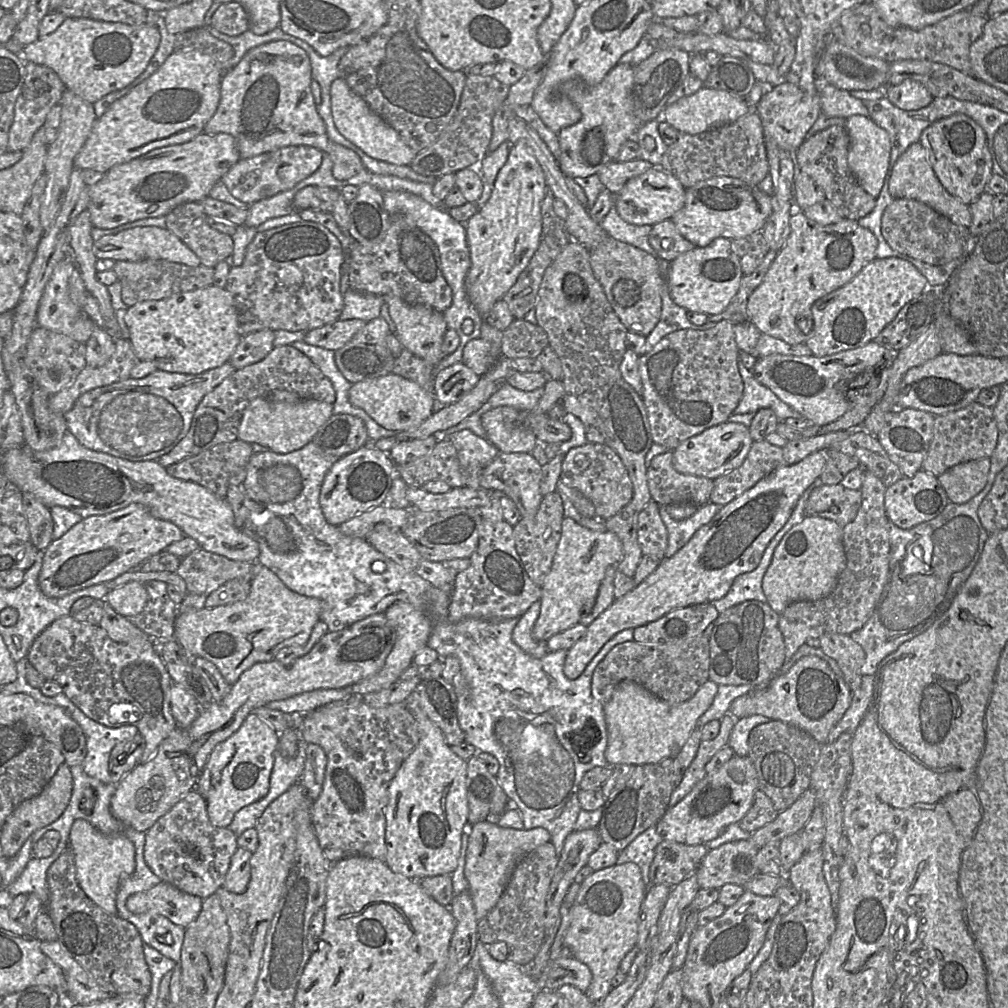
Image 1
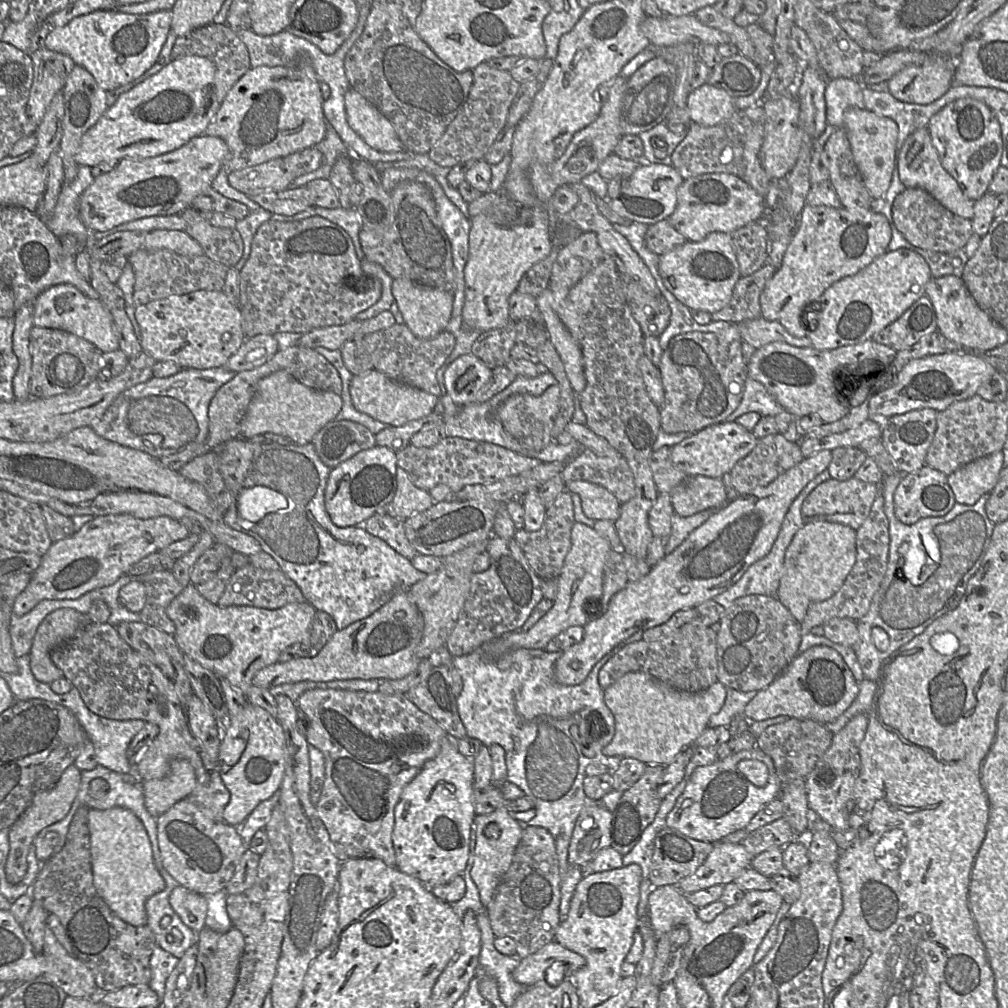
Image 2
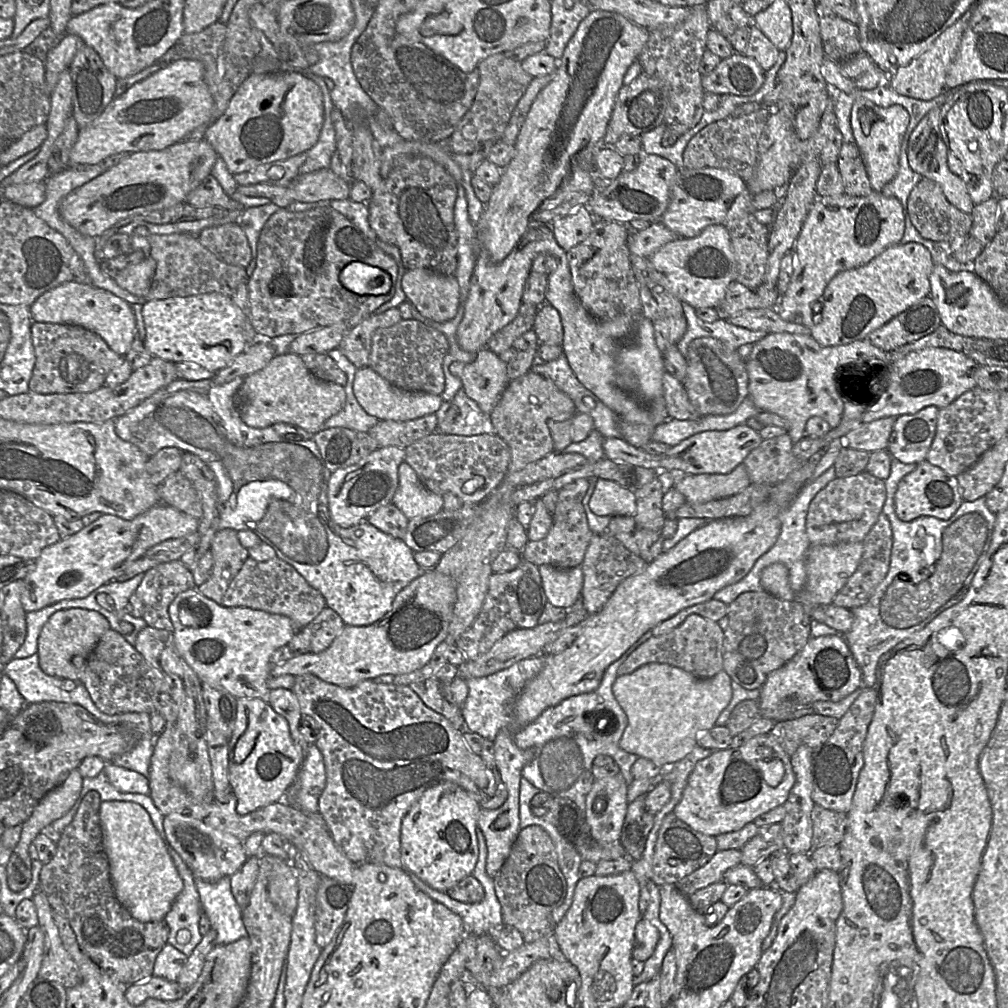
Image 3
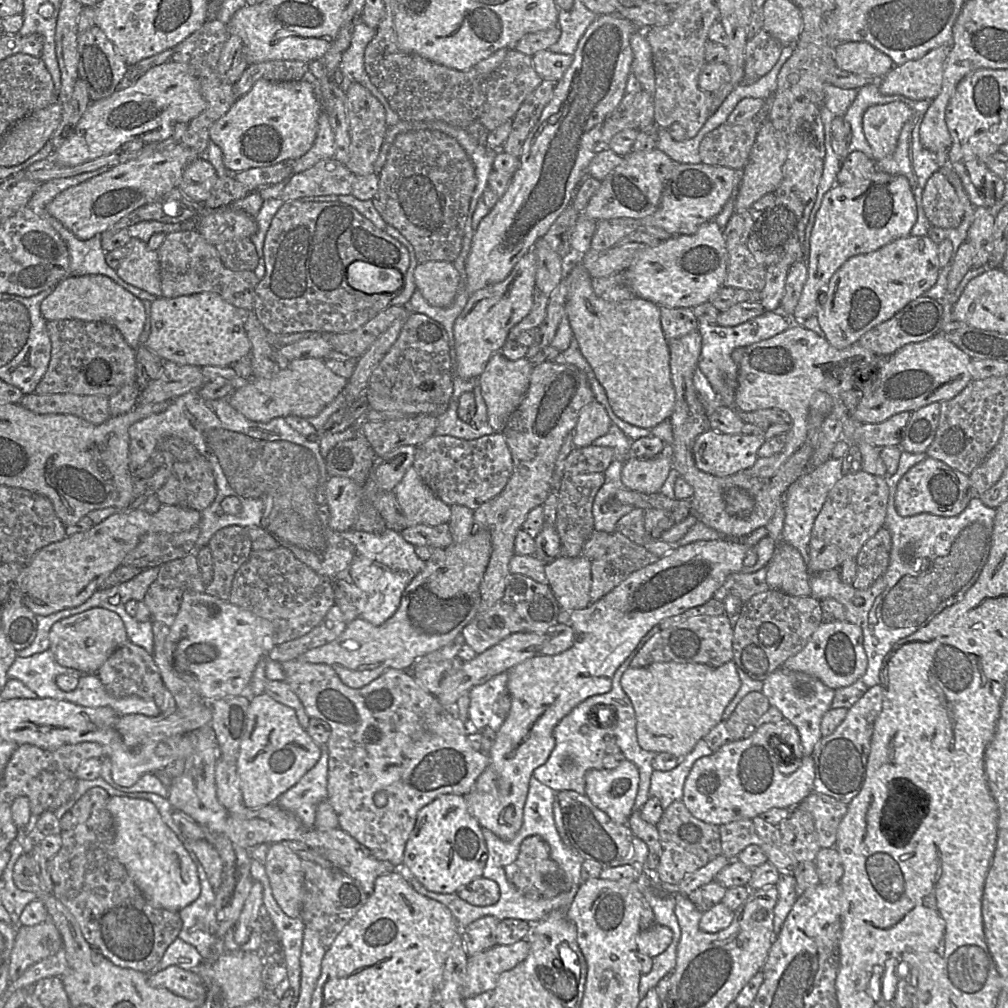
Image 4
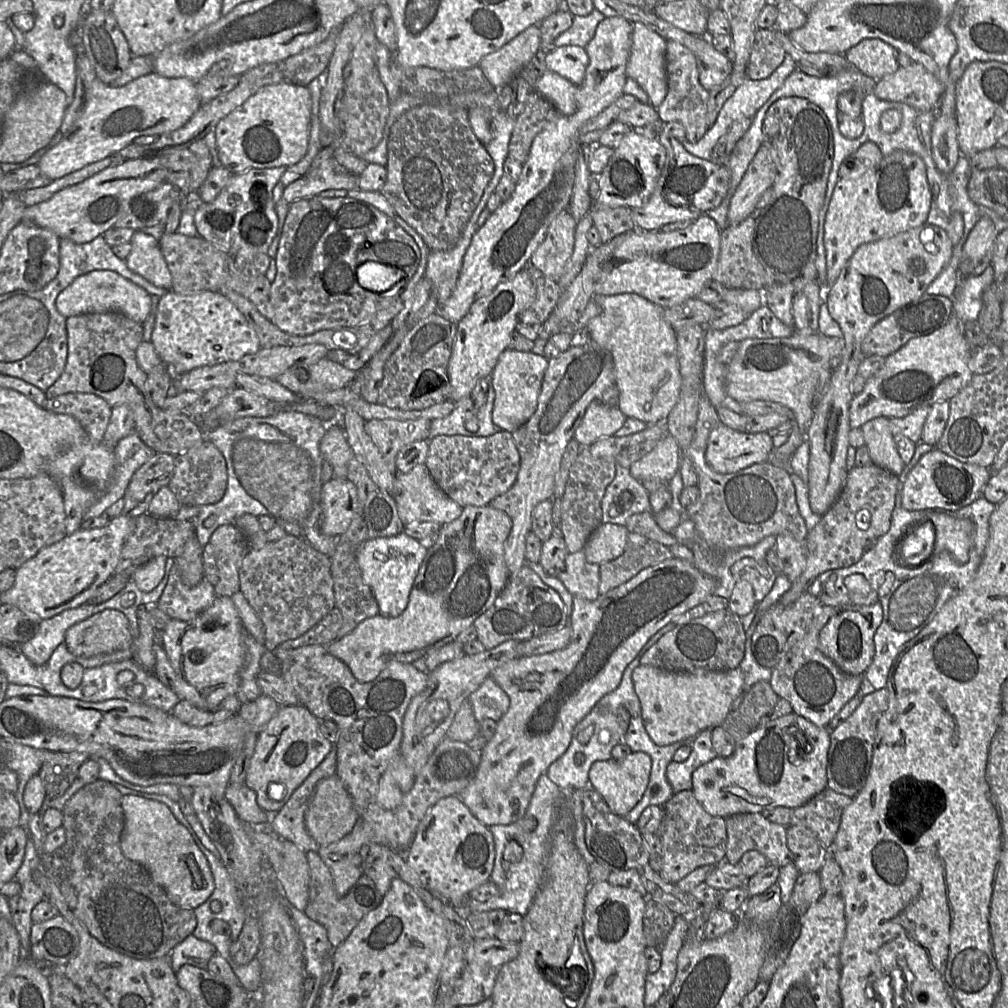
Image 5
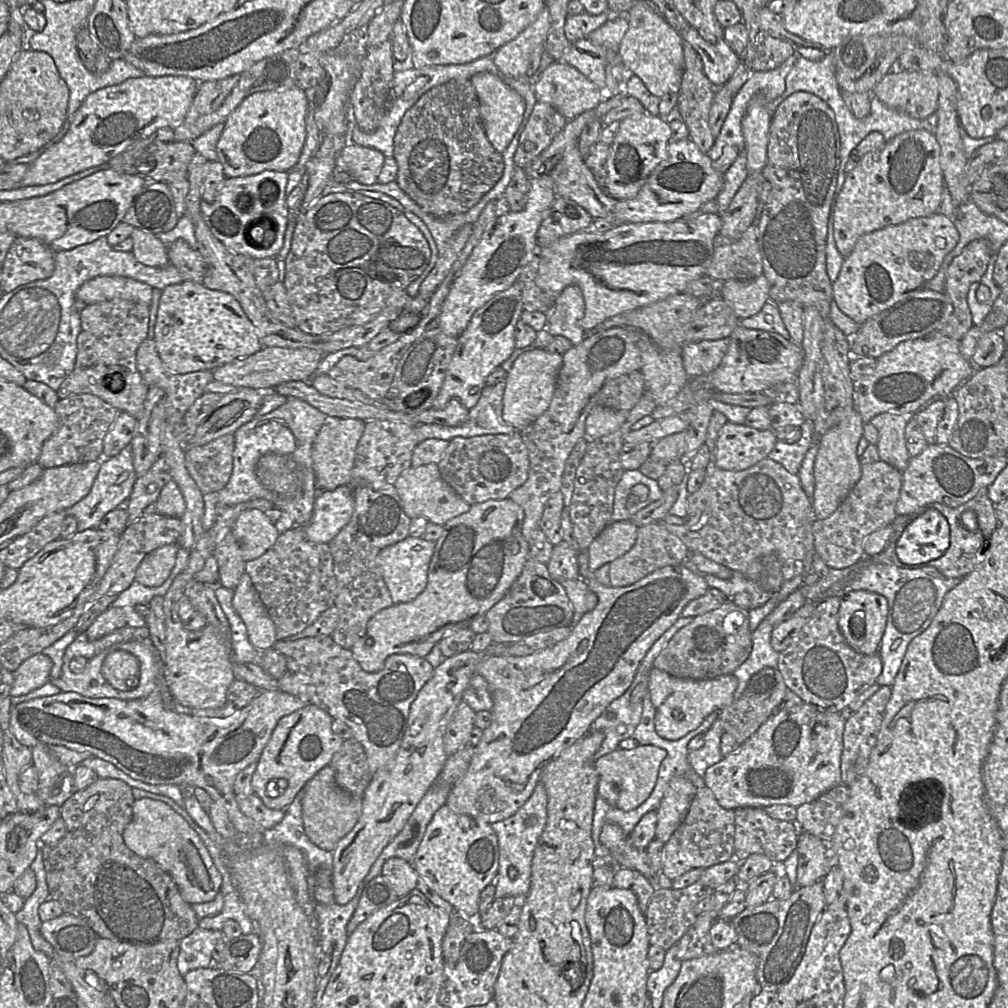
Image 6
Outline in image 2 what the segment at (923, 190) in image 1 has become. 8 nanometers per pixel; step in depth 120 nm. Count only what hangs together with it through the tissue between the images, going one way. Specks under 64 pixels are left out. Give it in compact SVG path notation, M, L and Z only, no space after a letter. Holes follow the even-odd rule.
M928 127L914 131L905 140L900 152L898 174L906 188L923 189L953 214L972 220L974 202L965 197L955 179L942 167Z

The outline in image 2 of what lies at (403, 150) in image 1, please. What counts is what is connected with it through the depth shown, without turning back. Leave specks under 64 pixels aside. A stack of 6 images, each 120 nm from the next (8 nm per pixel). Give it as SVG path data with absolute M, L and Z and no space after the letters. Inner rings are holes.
M350 88L344 99L349 126L369 146L383 152L406 150L389 120L361 93Z

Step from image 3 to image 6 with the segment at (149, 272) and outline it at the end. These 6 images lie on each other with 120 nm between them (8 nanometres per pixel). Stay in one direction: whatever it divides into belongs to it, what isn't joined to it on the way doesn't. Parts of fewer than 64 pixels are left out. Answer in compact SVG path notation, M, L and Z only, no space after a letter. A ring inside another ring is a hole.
M134 228L130 237L133 239L131 252L143 265L164 267L169 263L166 245L156 234Z

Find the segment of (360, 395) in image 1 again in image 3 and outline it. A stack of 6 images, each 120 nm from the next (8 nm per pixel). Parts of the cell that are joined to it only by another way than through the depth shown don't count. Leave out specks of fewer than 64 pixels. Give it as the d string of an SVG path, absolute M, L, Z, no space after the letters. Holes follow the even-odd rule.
M363 367L357 370L353 383L353 392L362 408L369 415L379 420L407 421L428 414L435 414L443 402L440 395L398 388L370 367Z

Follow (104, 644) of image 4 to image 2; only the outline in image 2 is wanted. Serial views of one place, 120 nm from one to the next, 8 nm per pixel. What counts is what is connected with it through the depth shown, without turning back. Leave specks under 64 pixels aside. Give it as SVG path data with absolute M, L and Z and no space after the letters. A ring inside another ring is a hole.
M70 608L57 609L45 617L37 629L29 653L31 671L39 682L49 685L64 678L63 672L52 662L51 652L89 623L86 614Z

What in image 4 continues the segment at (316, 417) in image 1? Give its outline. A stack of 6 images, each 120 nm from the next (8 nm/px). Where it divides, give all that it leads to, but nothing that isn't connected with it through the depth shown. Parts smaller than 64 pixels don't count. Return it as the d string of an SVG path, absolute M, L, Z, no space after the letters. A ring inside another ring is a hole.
M306 358L290 361L285 369L280 370L270 378L251 378L241 388L235 389L229 395L230 405L254 422L267 423L277 417L298 416L309 418L318 415L329 403L331 403L344 389L348 380L333 373L326 367L322 358Z

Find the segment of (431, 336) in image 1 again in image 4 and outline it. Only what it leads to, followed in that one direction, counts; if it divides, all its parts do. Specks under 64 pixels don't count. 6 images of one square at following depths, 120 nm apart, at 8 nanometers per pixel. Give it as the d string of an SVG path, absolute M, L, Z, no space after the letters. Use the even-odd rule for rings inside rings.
M428 261L415 268L414 282L431 306L445 308L455 300L460 274L451 262Z

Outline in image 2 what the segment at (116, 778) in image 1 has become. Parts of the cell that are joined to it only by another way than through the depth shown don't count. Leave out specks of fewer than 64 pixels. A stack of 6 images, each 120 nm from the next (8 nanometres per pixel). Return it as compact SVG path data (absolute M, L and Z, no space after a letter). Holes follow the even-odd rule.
M73 687L68 693L60 694L60 697L57 697L59 702L48 697L47 701L66 707L75 715L93 744L98 765L117 773L135 774L135 765L130 763L127 757L127 749L132 739L141 731L146 722L142 720L110 720L98 716L87 710L83 702L75 695L76 691L77 689Z

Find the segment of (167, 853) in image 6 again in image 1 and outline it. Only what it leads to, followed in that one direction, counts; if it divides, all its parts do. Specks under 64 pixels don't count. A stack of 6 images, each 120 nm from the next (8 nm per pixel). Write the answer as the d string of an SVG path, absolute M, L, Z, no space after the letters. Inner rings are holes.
M78 819L72 825L68 847L74 854L76 878L82 890L104 911L117 915L116 897L121 879L135 870L133 842L124 835L105 835L88 821Z

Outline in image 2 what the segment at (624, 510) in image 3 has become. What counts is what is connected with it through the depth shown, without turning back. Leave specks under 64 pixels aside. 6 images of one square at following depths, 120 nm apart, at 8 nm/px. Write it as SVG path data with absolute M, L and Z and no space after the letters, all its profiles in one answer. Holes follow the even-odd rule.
M577 480L565 482L565 489L578 494L584 514L592 520L614 522L620 515L622 504L606 488L591 482Z

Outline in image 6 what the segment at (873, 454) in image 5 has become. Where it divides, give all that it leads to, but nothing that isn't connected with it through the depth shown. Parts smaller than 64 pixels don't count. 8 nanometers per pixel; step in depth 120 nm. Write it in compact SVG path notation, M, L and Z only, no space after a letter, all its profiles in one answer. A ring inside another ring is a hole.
M881 413L873 417L869 423L878 430L876 443L879 458L900 472L903 472L910 460L906 442L905 428L913 415Z

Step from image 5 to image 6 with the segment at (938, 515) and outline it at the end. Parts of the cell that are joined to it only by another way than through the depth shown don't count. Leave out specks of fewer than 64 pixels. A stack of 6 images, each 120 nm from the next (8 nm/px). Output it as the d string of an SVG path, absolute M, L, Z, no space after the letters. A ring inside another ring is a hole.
M981 488L974 498L958 507L943 504L930 504L926 507L934 507L946 518L950 529L950 543L941 557L916 567L935 567L949 578L965 577L983 560L988 539L997 526L995 505L988 496L988 488Z

